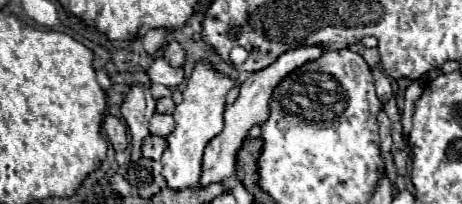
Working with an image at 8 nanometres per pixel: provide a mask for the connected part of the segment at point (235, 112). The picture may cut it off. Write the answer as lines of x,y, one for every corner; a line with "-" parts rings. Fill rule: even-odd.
302,46
302,48
296,48
296,50
288,50
284,52
274,64
266,66
264,70
258,70
254,74
250,74
242,86
240,86
240,96
236,98
236,102
232,106
226,108
224,112
224,130
212,138
204,150
204,164
202,164
202,176
200,176
200,182
202,186
208,186
212,182
220,182
222,178
226,176
232,176
234,174
234,164
236,164
236,152
238,148
242,146
244,138
248,136
248,130
254,126
254,124
264,124
268,120
268,114
270,114
270,96
272,96
272,90
278,86
280,80
284,80
292,70
300,68
304,62
312,62
316,58
320,58
324,54
324,48
322,46

